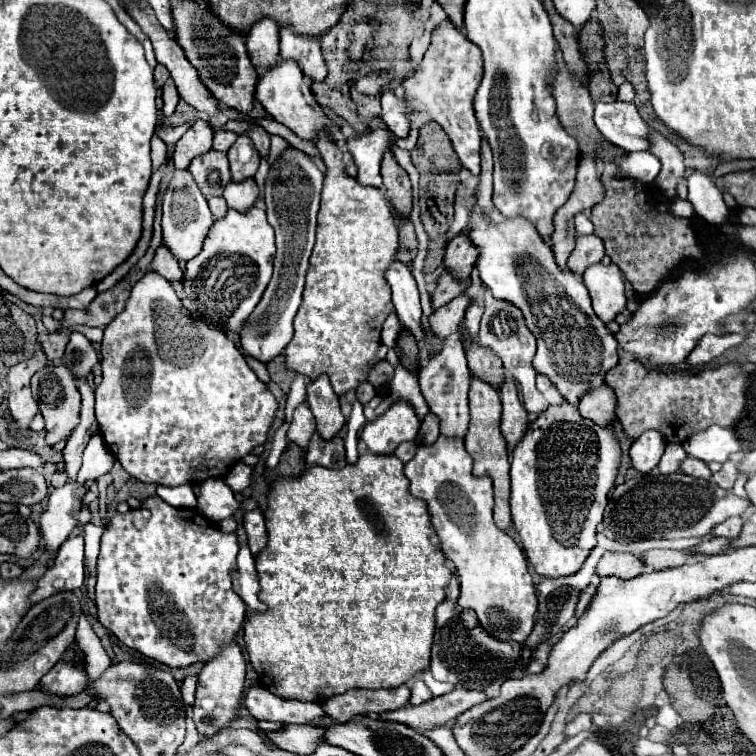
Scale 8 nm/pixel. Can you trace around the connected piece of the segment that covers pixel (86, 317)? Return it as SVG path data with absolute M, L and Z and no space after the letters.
M156 204L156 216L154 216L154 234L150 240L150 246L146 250L146 254L136 262L136 266L130 270L130 274L116 282L112 288L108 288L106 292L100 292L86 310L64 310L64 318L60 320L62 330L70 330L72 326L98 326L104 328L116 314L118 310L124 308L124 300L130 294L130 288L146 274L150 260L154 258L156 248L162 244L162 230L160 230L160 204Z

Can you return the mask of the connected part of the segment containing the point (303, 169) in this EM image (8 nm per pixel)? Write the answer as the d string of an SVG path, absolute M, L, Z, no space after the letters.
M288 146L270 166L264 186L264 202L266 218L276 232L278 250L274 258L274 274L260 304L256 306L256 310L240 332L242 348L248 352L248 356L254 356L260 362L270 362L274 356L278 356L294 334L292 322L302 302L304 276L308 270L308 258L314 248L316 214L320 204L322 182L324 174L318 170L312 158L294 146Z

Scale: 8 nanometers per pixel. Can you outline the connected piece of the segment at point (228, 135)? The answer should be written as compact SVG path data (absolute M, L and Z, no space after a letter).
M214 130L214 150L222 150L228 152L228 148L232 146L232 142L238 138L236 132L232 130Z

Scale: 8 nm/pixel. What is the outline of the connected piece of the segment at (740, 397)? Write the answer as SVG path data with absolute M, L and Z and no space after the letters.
M624 354L618 366L606 372L606 384L616 394L616 416L630 438L638 438L644 430L656 428L668 442L684 442L692 432L712 424L734 424L746 402L746 374L738 372L738 364L724 364L696 376L678 372L662 374L658 370L648 370L630 354Z

